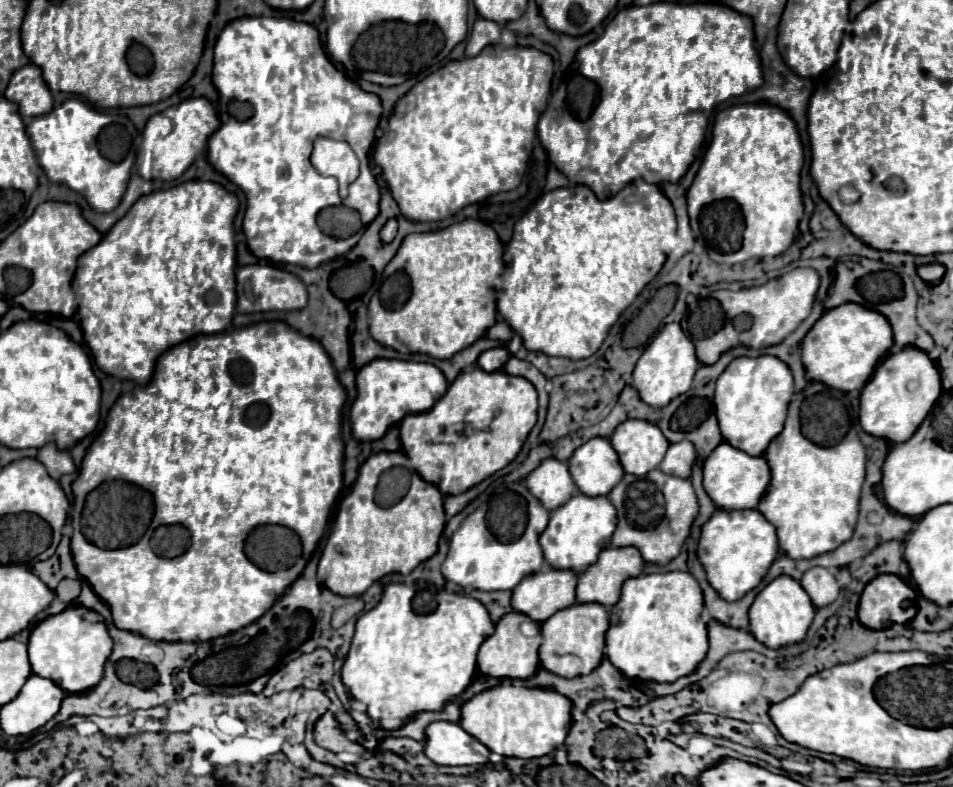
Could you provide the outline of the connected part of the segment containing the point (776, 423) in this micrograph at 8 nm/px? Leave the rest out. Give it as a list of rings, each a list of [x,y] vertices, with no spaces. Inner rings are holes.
[[[775,356],[735,358],[719,376],[713,400],[723,440],[747,454],[761,456],[769,442],[783,430],[791,396],[793,376],[785,362]]]

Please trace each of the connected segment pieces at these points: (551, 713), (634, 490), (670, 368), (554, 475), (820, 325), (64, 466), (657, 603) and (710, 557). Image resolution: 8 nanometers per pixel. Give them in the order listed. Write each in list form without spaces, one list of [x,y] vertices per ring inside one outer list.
[[[505,680],[465,702],[459,724],[495,754],[539,758],[565,746],[571,728],[571,702],[553,690],[525,688],[519,680]]]
[[[659,468],[651,470],[645,478],[631,482],[631,474],[625,474],[623,480],[607,496],[617,508],[617,530],[611,538],[613,546],[635,546],[645,562],[651,564],[669,564],[685,544],[691,524],[699,514],[699,502],[691,480],[675,478],[663,474]]]
[[[667,324],[663,330],[649,342],[641,358],[637,360],[637,366],[633,370],[633,380],[631,386],[637,390],[639,398],[653,408],[667,406],[673,398],[679,394],[685,394],[691,388],[693,376],[699,368],[699,360],[695,356],[695,346],[693,342],[683,334],[679,324]]]
[[[555,458],[543,460],[541,466],[527,476],[525,484],[547,510],[555,510],[561,506],[561,502],[567,502],[577,492],[569,474],[569,466]]]
[[[845,304],[827,310],[807,332],[801,344],[801,360],[809,380],[825,382],[825,386],[833,386],[835,390],[851,392],[865,386],[865,382],[873,376],[877,362],[881,362],[891,348],[893,332],[885,316],[857,304]]]
[[[53,446],[41,448],[39,454],[37,454],[37,460],[47,468],[47,472],[49,472],[49,476],[53,480],[59,480],[61,476],[71,474],[75,470],[75,464],[73,464],[69,452],[67,450],[61,452],[61,450],[53,448]]]
[[[667,572],[667,574],[647,574],[647,576],[637,576],[637,578],[629,578],[625,584],[623,584],[623,590],[621,590],[621,600],[611,608],[611,626],[607,630],[607,646],[605,646],[605,654],[607,658],[613,662],[613,666],[617,670],[621,670],[627,678],[641,678],[645,682],[675,682],[677,678],[681,676],[689,676],[697,666],[699,662],[705,658],[707,654],[707,624],[703,622],[703,594],[701,594],[701,588],[697,586],[697,580],[689,574],[689,572]]]
[[[717,510],[703,526],[697,548],[709,584],[727,602],[735,602],[759,586],[777,554],[775,526],[767,522],[759,510]]]

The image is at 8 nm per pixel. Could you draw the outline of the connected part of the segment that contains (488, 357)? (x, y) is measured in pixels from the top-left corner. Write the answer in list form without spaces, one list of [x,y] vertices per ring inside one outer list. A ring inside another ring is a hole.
[[[493,348],[479,356],[477,366],[481,366],[481,370],[485,372],[493,372],[493,370],[501,370],[507,360],[509,360],[509,352],[505,348]]]

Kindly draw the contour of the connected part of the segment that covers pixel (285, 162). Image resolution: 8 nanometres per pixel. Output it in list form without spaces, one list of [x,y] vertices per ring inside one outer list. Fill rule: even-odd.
[[[265,16],[237,18],[223,28],[215,44],[213,84],[219,92],[221,126],[209,138],[207,156],[213,168],[225,174],[247,196],[243,232],[247,236],[249,250],[261,260],[271,260],[275,264],[293,264],[303,268],[317,268],[329,260],[347,254],[361,236],[361,232],[355,234],[361,228],[361,222],[365,230],[379,214],[379,186],[369,168],[369,150],[375,140],[375,130],[381,118],[379,96],[361,90],[355,82],[347,80],[345,74],[339,72],[329,62],[319,32],[311,24],[289,20],[289,18],[265,18]],[[227,108],[235,116],[239,114],[239,118],[247,118],[247,120],[233,118],[227,112]],[[317,136],[327,136],[327,138],[337,138],[347,142],[355,150],[361,162],[361,174],[351,184],[351,194],[345,198],[345,202],[339,198],[337,180],[319,176],[309,162],[313,142]]]

